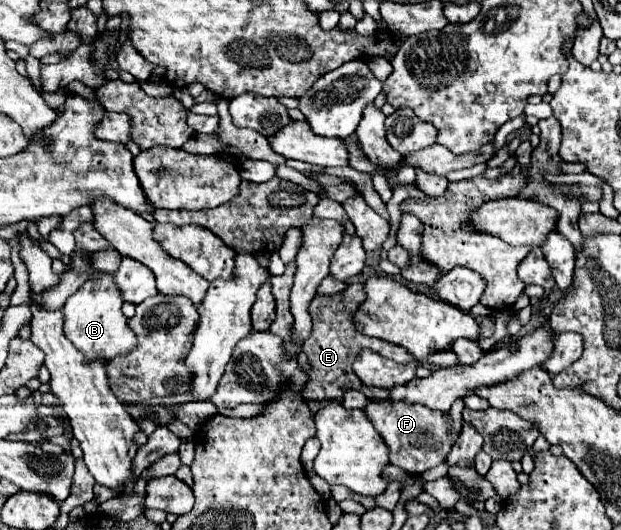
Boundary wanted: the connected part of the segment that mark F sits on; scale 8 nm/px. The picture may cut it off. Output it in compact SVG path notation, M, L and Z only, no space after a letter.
M372 400L364 408L366 418L374 424L382 440L390 450L390 464L400 466L410 474L422 474L434 466L438 466L450 452L452 440L448 438L448 422L446 412L430 410L422 404L408 404L408 402L386 402L386 400Z

